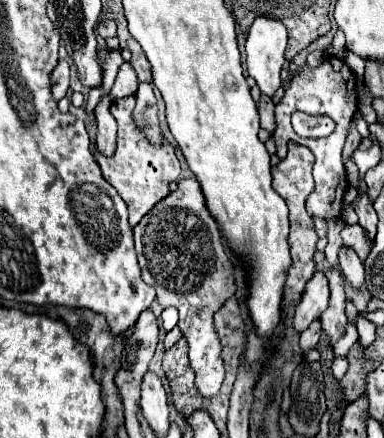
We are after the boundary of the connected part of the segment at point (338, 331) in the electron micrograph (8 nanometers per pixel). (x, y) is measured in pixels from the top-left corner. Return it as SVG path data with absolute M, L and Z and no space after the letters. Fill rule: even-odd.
M327 269L325 275L329 279L331 299L329 299L325 313L321 315L321 323L323 323L323 331L327 333L331 343L335 343L339 337L345 335L345 327L347 327L347 317L345 317L347 299L345 299L345 291L343 291L345 279L341 277L339 269Z

